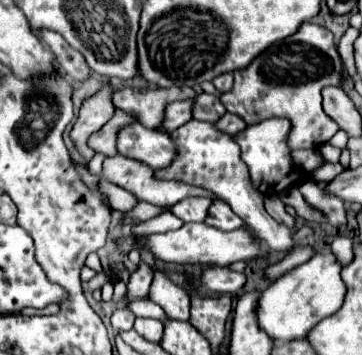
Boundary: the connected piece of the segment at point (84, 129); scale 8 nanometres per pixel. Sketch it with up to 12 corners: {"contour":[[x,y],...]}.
{"contour":[[108,87],[86,99],[72,125],[70,139],[90,161],[92,133],[112,117]]}

